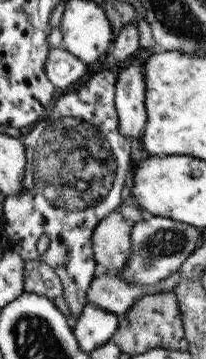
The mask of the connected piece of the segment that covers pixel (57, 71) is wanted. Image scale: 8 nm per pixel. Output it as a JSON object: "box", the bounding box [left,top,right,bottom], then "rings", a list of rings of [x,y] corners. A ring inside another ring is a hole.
{"box":[45,49,88,91],"rings":[[[51,49],[45,72],[55,88],[66,91],[67,87],[74,85],[88,73],[88,67],[84,61],[66,50]]]}

